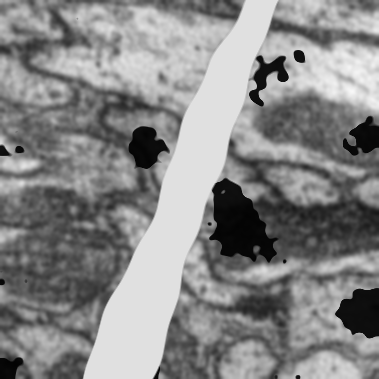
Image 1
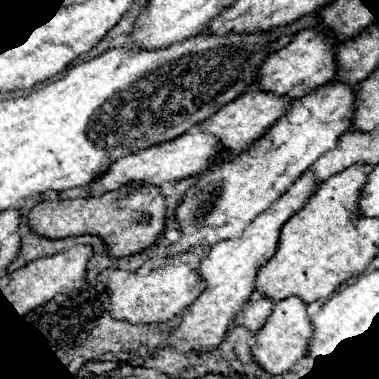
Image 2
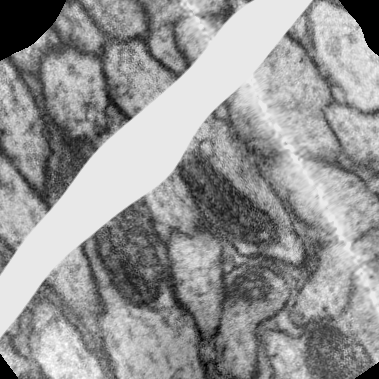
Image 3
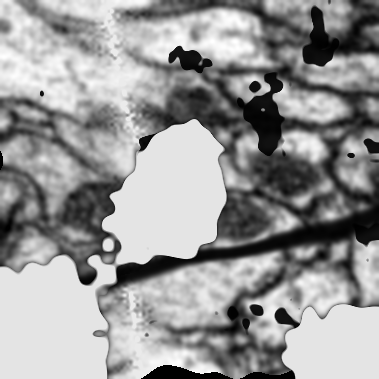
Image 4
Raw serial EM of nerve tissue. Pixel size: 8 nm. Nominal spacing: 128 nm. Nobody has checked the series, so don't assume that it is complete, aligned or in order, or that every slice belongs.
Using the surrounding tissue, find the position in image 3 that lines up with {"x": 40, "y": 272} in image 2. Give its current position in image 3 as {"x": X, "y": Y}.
{"x": 272, "y": 358}

